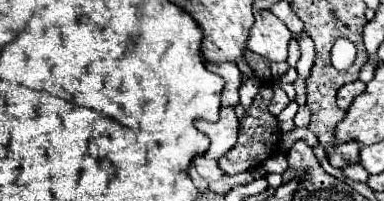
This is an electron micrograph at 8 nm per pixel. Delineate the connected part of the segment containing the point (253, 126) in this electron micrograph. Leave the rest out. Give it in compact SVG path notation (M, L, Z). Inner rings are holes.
M260 87L258 95L254 97L252 101L252 107L246 111L244 119L242 119L242 125L240 125L240 135L238 135L238 143L234 145L234 149L230 149L218 163L220 167L224 169L224 173L228 175L234 175L234 173L240 173L240 171L246 171L258 163L262 163L264 159L268 159L276 145L278 145L278 139L280 139L280 127L278 127L278 119L274 115L270 115L268 111L268 103L272 99L272 93L274 93L274 87Z

